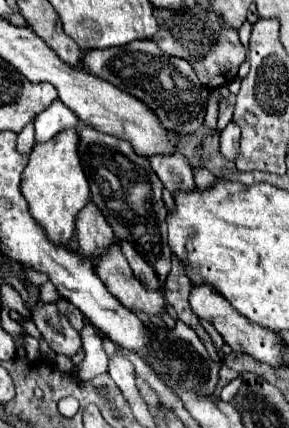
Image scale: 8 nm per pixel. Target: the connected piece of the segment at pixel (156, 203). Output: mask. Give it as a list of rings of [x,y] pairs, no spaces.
[[[81,126],[79,136],[79,156],[91,186],[91,200],[111,224],[115,236],[121,240],[129,240],[165,282],[171,270],[171,248],[167,244],[167,208],[161,198],[161,180],[151,170],[149,160],[133,152],[133,146],[129,142],[97,132],[91,126]]]

